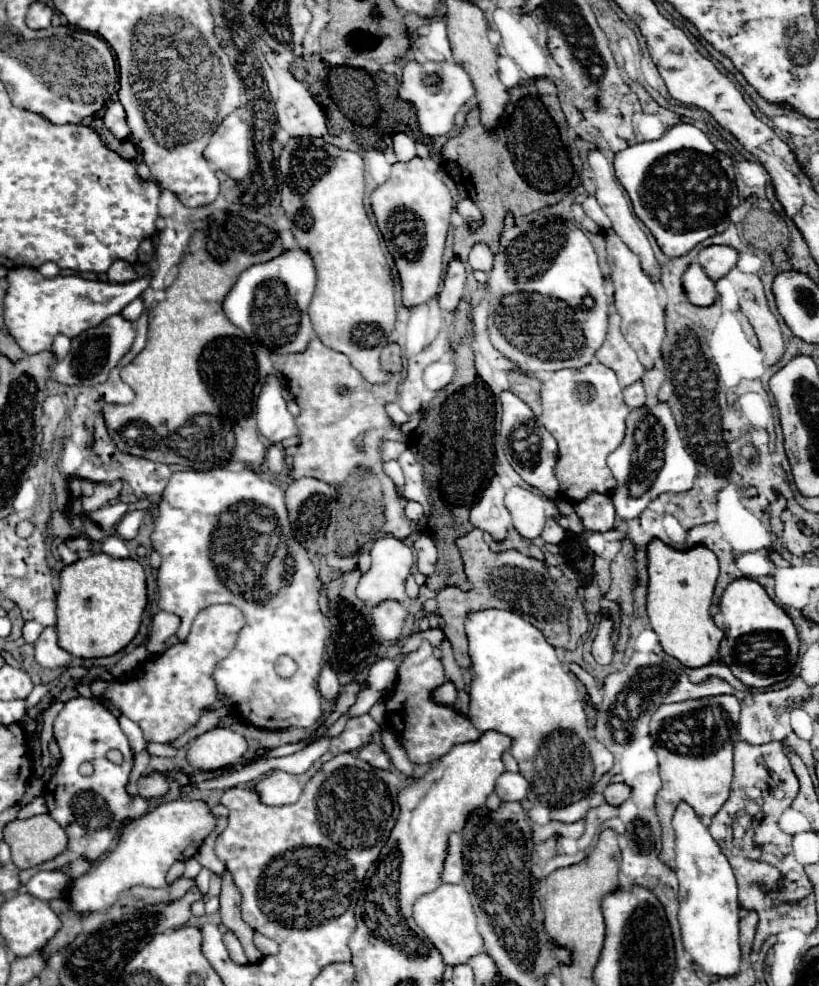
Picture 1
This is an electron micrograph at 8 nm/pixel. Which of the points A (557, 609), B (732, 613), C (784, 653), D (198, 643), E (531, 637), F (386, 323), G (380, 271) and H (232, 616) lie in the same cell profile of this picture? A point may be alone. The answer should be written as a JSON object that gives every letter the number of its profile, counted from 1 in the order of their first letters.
{"A":1,"B":2,"C":2,"D":3,"E":4,"F":5,"G":5,"H":3}

